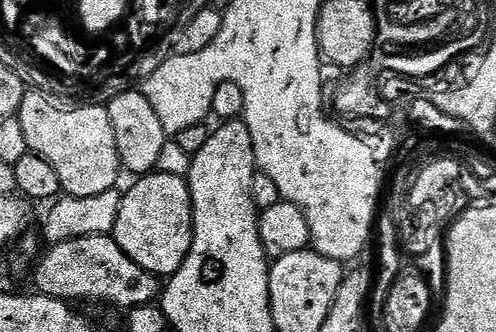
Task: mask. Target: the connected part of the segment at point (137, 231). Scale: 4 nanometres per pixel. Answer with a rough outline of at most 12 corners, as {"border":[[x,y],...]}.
{"border":[[157,172],[121,195],[112,237],[150,274],[194,239],[190,183]]}

